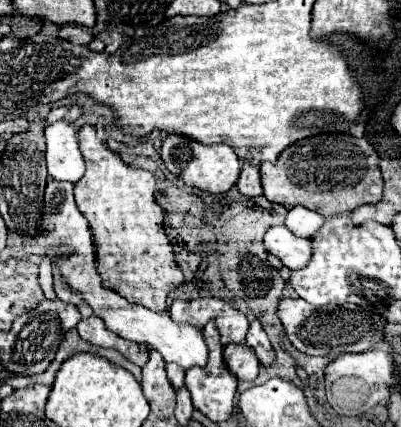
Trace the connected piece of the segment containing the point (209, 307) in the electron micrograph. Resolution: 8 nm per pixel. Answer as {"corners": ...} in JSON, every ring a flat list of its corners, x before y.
{"corners":[[196,298,190,302,174,300,170,304,170,316,174,322,192,324,198,328,204,328,208,320,214,320,216,328,220,330,222,346,242,344,248,332,246,316,218,298]]}

